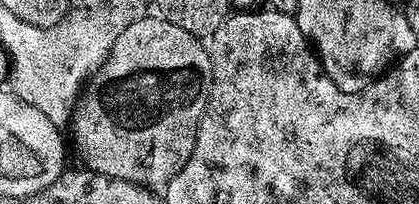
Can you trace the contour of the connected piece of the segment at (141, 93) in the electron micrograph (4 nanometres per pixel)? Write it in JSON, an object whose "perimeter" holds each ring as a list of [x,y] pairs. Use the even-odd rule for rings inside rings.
{"perimeter":[[[159,16],[135,20],[135,24],[115,40],[101,65],[89,75],[72,107],[72,149],[73,146],[77,149],[86,170],[140,186],[163,188],[180,172],[183,164],[187,164],[191,148],[195,148],[195,136],[209,99],[212,79],[209,51],[202,39],[183,32],[183,28]]]}

